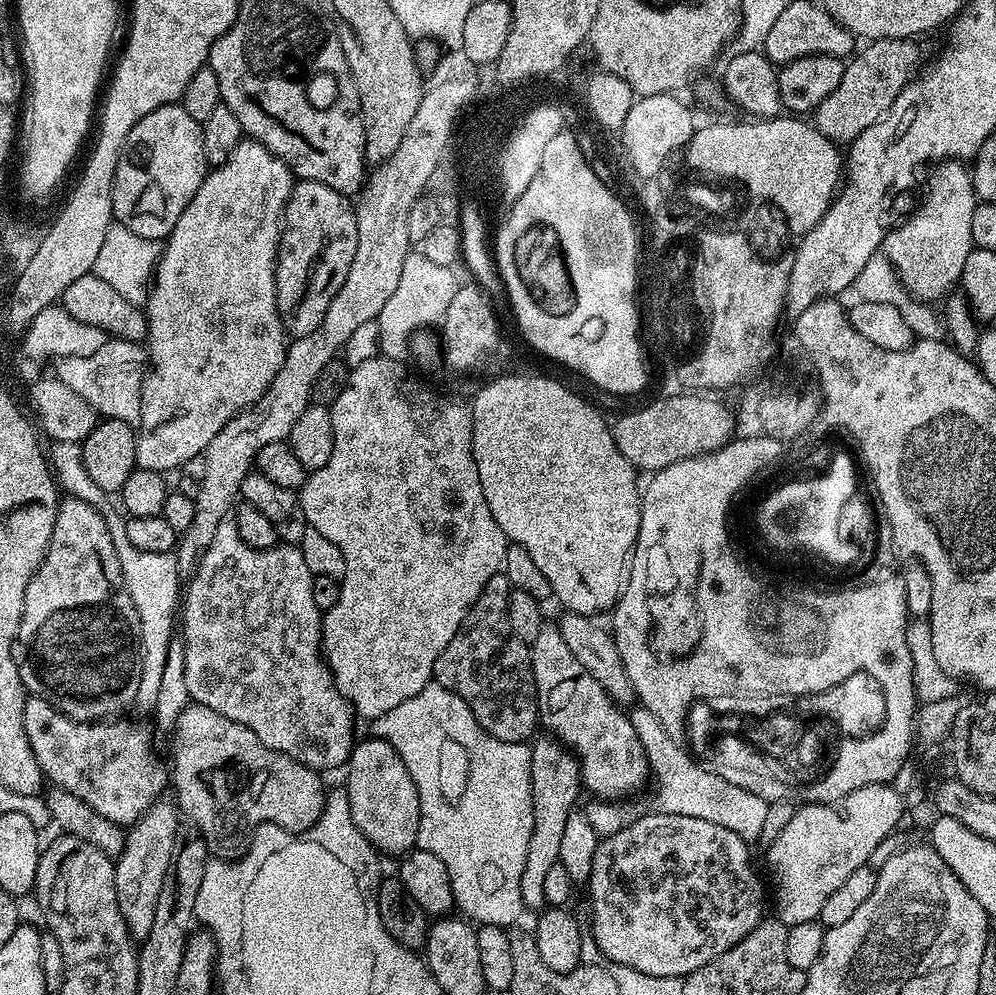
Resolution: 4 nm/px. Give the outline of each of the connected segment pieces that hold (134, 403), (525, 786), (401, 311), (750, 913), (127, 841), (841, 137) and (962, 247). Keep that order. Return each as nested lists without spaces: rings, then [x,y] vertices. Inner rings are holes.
[[[105,339],[102,350],[89,356],[62,356],[55,361],[55,379],[61,380],[78,398],[82,398],[101,417],[121,420],[136,426],[140,422],[140,399],[146,375],[146,352],[129,340]]]
[[[435,682],[428,683],[422,690],[418,690],[418,694],[414,694],[412,698],[406,698],[406,702],[402,702],[399,706],[394,706],[394,710],[386,710],[386,714],[382,714],[378,719],[371,721],[371,735],[377,740],[385,740],[390,742],[390,746],[394,746],[394,750],[398,750],[398,758],[402,758],[402,762],[406,762],[406,770],[410,770],[410,778],[414,778],[414,786],[420,795],[420,825],[418,826],[418,838],[416,839],[416,848],[429,850],[430,853],[437,855],[446,863],[446,868],[450,873],[451,889],[454,890],[454,898],[456,899],[456,908],[459,909],[469,921],[475,922],[477,925],[499,924],[501,926],[512,926],[520,915],[526,912],[524,903],[522,902],[521,880],[523,863],[526,862],[527,847],[530,844],[530,835],[534,826],[533,812],[533,794],[532,794],[532,778],[526,778],[527,769],[525,768],[490,768],[486,764],[480,764],[482,752],[484,752],[483,736],[480,736],[482,726],[474,718],[474,714],[470,710],[470,706],[466,706],[466,702],[458,694],[454,694],[450,690],[446,690],[440,684]]]
[[[409,251],[406,262],[402,262],[402,278],[398,282],[398,287],[394,289],[394,294],[390,294],[390,299],[387,300],[386,306],[382,306],[378,317],[380,325],[380,352],[383,355],[389,356],[392,360],[403,361],[405,359],[404,355],[406,357],[409,355],[413,336],[425,326],[432,326],[428,324],[439,325],[443,321],[446,314],[446,306],[450,306],[450,302],[454,298],[458,287],[456,274],[453,269],[430,262],[430,258],[426,258],[423,251]]]
[[[652,810],[649,816],[637,815],[631,822],[625,824],[622,830],[603,837],[599,841],[597,849],[594,850],[593,868],[590,870],[589,878],[586,881],[588,896],[592,899],[592,929],[590,935],[597,943],[598,950],[614,963],[621,963],[622,966],[633,967],[643,974],[667,976],[689,976],[694,970],[706,966],[718,954],[733,948],[754,926],[765,919],[764,912],[764,888],[760,885],[760,876],[752,865],[752,856],[748,853],[749,841],[743,840],[734,830],[726,830],[726,826],[717,826],[715,822],[706,822],[706,818],[690,818],[686,814],[670,814]]]
[[[161,798],[156,803],[149,806],[146,814],[137,820],[135,824],[127,829],[124,838],[124,849],[119,856],[115,857],[116,877],[114,886],[118,894],[118,910],[122,910],[122,918],[128,927],[128,933],[132,935],[133,940],[143,942],[146,934],[150,934],[150,926],[154,922],[154,910],[158,906],[158,893],[162,891],[162,882],[166,878],[166,870],[170,866],[170,854],[174,850],[174,834],[178,827],[178,808],[175,803]]]
[[[915,39],[873,40],[864,49],[861,47],[845,63],[842,82],[838,82],[834,94],[817,106],[814,127],[833,144],[847,146],[862,134],[862,130],[866,130],[866,126],[874,126],[874,122],[890,110],[894,98],[898,98],[900,91],[921,67],[920,48],[916,44],[919,43]]]
[[[940,162],[932,170],[928,176],[928,193],[925,194],[920,209],[901,228],[889,227],[885,231],[882,254],[894,266],[896,277],[911,296],[925,302],[940,302],[955,289],[952,287],[960,284],[962,266],[972,253],[974,245],[970,234],[970,221],[974,218],[978,201],[972,185],[972,173],[963,163]]]

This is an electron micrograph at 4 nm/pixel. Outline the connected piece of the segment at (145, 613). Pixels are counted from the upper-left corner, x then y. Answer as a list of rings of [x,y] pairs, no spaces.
[[[110,510],[104,512],[104,521],[106,526],[110,530],[110,538],[114,542],[114,550],[118,550],[118,562],[122,566],[122,578],[124,579],[124,585],[126,590],[130,594],[130,598],[134,602],[134,610],[138,610],[138,618],[140,619],[140,657],[142,658],[142,674],[140,675],[140,681],[138,682],[138,694],[136,695],[137,701],[154,702],[158,698],[158,690],[162,687],[162,670],[166,667],[166,650],[170,650],[170,642],[174,639],[174,632],[172,630],[177,629],[178,626],[178,609],[182,604],[182,573],[180,570],[180,564],[176,560],[175,551],[167,552],[166,554],[149,554],[147,550],[138,550],[133,544],[130,543],[130,538],[126,538],[126,526],[124,525],[125,517],[121,515],[119,511],[110,512]]]

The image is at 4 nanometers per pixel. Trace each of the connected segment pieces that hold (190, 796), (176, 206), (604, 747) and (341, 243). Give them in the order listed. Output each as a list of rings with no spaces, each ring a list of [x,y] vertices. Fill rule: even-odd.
[[[190,702],[182,714],[178,714],[178,722],[171,729],[170,736],[170,784],[173,789],[176,787],[175,803],[183,815],[184,812],[188,815],[185,817],[204,835],[205,840],[224,840],[239,832],[255,830],[262,824],[276,824],[288,832],[305,832],[313,828],[324,813],[326,787],[320,781],[321,773],[278,750],[270,750],[260,741],[258,734],[242,726],[242,722],[226,718],[226,714],[210,710],[210,706]]]
[[[179,103],[167,104],[142,118],[124,143],[124,151],[116,161],[116,177],[112,187],[112,214],[123,227],[128,227],[142,238],[167,241],[168,235],[178,226],[182,210],[190,206],[190,198],[198,194],[206,175],[204,159],[204,129],[201,121],[190,118]]]
[[[545,626],[530,646],[532,654],[532,677],[536,683],[536,702],[540,706],[539,723],[580,761],[580,778],[585,789],[601,801],[619,801],[627,792],[632,792],[650,776],[648,755],[632,725],[631,715],[607,692],[594,682],[594,674],[570,654],[570,646],[562,640],[559,627]]]
[[[297,179],[284,208],[280,249],[276,251],[276,301],[289,337],[318,330],[334,294],[350,274],[354,250],[358,250],[358,222],[353,201],[322,182]]]

